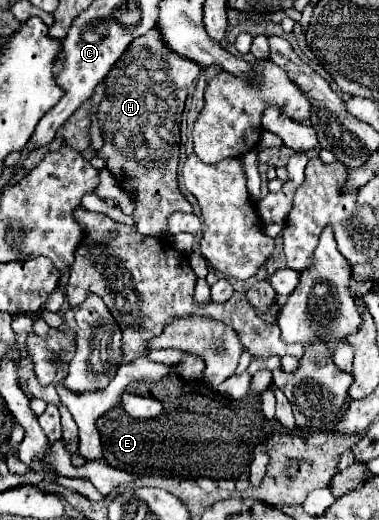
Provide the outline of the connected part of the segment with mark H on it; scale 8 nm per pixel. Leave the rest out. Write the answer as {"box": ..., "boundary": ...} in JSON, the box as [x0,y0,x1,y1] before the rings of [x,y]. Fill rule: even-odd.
{"box":[98,28,200,238],"boundary":[[[152,28],[130,44],[104,80],[106,94],[98,106],[104,146],[98,156],[106,160],[118,184],[136,196],[136,230],[144,236],[168,238],[168,216],[174,212],[192,212],[190,202],[178,188],[176,170],[184,100],[198,74],[200,66],[170,52],[158,28]]]}

